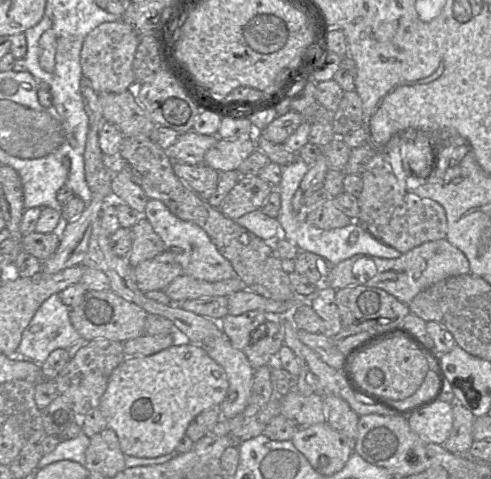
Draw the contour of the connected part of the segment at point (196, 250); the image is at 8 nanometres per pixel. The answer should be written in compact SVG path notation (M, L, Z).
M149 199L147 202L144 216L164 242L166 251L172 253L181 265L184 275L208 282L227 280L236 275L232 264L218 251L208 234L197 224L178 218L161 201L155 199Z

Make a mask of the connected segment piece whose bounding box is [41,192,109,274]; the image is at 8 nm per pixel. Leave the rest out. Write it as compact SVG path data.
M92 192L91 201L86 204L84 211L77 219L66 223L61 213L61 219L54 231L60 237L60 244L56 252L43 263L42 273L54 274L66 268L82 265L82 262L87 255L93 226L97 221L100 221L101 211L108 203L109 197L105 197L101 195L101 193Z

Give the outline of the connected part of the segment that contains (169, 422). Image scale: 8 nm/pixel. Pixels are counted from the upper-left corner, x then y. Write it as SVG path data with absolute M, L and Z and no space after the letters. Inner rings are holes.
M174 343L170 347L149 356L126 357L112 372L108 381L107 389L100 400L98 408L106 418L108 428L114 430L117 434L121 449L125 456L156 458L174 451L180 441L186 436L186 430L191 421L201 412L215 405L220 405L227 395L228 388L229 382L224 369L207 354L203 347L192 343Z

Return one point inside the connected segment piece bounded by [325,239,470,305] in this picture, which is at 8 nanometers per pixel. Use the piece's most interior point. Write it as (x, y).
(404, 277)

